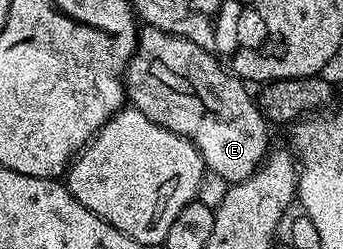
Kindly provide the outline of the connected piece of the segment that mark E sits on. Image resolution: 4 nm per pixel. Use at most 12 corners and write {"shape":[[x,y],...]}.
{"shape":[[146,26],[129,105],[209,173],[251,178],[271,145],[247,83]]}

